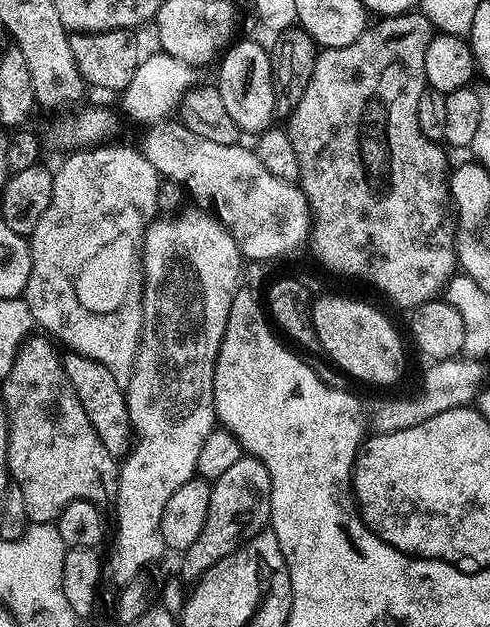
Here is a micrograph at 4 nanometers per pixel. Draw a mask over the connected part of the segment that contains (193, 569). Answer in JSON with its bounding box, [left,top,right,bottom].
[178,455,271,583]

